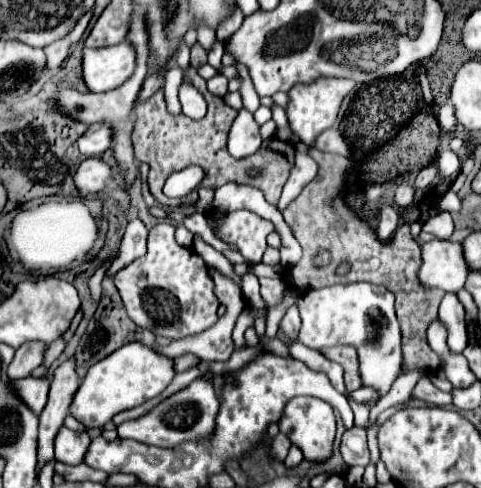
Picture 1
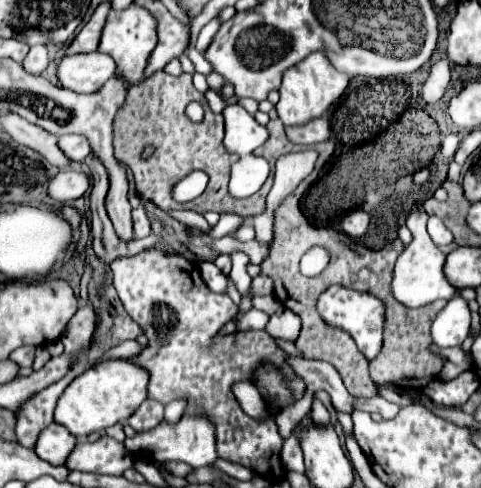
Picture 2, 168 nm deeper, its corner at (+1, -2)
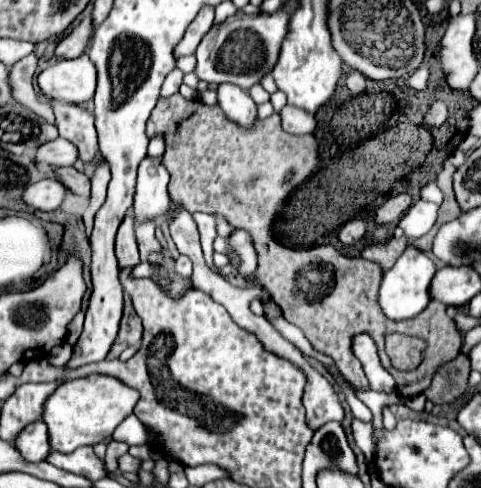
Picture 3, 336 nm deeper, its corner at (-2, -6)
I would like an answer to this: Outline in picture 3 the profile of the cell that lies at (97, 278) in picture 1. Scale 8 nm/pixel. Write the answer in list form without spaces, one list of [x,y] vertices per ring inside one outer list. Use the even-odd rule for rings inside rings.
[[[51,101],[51,107],[57,117],[59,135],[63,139],[69,139],[77,147],[79,159],[83,159],[83,161],[91,159],[91,155],[95,155],[95,151],[99,151],[93,113],[79,105],[67,105],[67,103],[59,103],[59,101]]]

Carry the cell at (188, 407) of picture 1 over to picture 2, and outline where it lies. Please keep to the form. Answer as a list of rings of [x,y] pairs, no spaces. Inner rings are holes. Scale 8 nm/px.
[[[198,411],[194,415],[184,413],[180,417],[180,421],[176,421],[176,423],[168,423],[166,419],[162,419],[162,423],[156,425],[154,429],[136,433],[134,437],[126,437],[124,445],[134,453],[150,457],[152,461],[158,461],[158,463],[184,461],[194,469],[204,467],[204,465],[212,465],[218,459],[218,453],[216,453],[216,427],[204,411]]]

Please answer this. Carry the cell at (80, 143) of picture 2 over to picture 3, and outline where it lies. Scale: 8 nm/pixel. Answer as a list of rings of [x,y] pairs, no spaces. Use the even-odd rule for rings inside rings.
[[[57,137],[55,141],[41,145],[35,151],[33,161],[39,167],[65,167],[65,165],[73,165],[77,161],[77,151],[75,151],[75,147],[71,147],[69,141]]]

